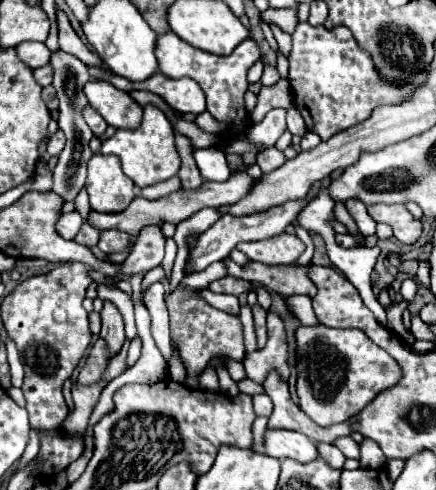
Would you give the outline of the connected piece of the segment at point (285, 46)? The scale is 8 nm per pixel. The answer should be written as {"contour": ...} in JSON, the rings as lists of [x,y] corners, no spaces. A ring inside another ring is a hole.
{"contour":[[[271,25],[270,27],[271,30],[273,30],[275,40],[279,42],[279,52],[281,52],[285,58],[289,58],[289,54],[291,54],[291,36],[285,34],[281,28],[277,28],[275,25]]]}

